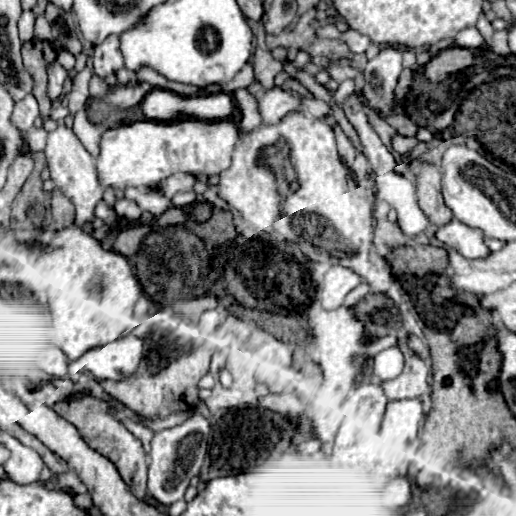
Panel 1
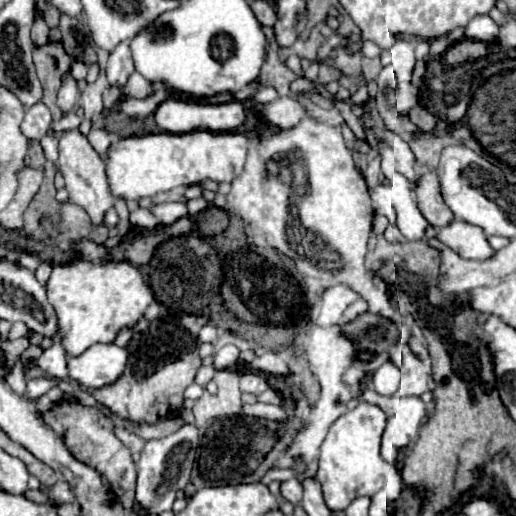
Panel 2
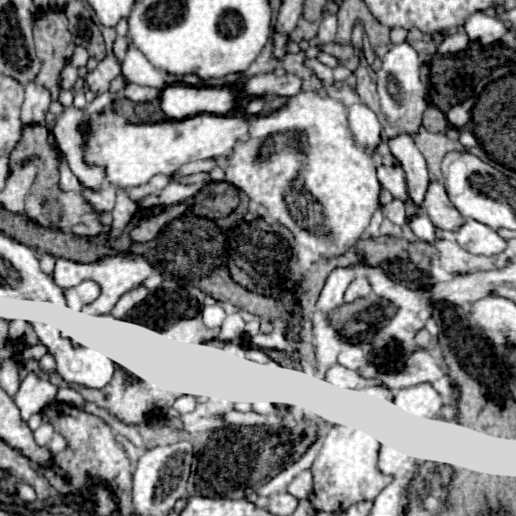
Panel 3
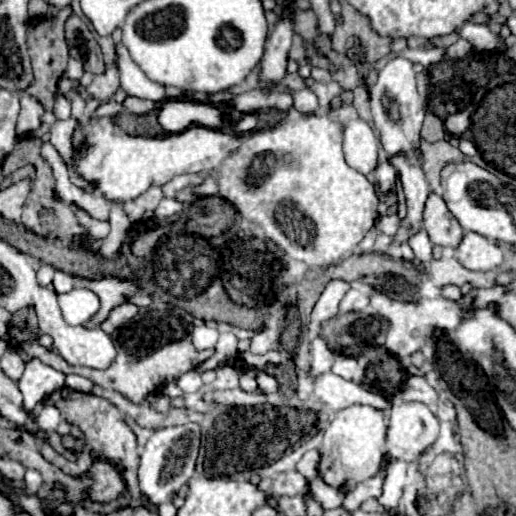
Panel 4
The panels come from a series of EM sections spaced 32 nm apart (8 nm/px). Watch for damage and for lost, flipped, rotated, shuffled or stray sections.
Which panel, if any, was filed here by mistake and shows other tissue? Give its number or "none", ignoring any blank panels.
none

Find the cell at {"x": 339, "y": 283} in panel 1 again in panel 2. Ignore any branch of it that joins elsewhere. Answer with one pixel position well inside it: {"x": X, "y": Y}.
{"x": 336, "y": 298}

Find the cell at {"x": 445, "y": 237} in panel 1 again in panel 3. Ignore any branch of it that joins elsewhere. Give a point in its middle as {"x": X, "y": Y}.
{"x": 478, "y": 239}

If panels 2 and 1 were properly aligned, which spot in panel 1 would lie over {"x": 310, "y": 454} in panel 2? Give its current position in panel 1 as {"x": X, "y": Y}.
{"x": 323, "y": 444}

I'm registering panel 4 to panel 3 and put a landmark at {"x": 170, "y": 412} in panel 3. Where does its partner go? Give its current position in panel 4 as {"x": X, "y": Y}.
{"x": 177, "y": 391}

